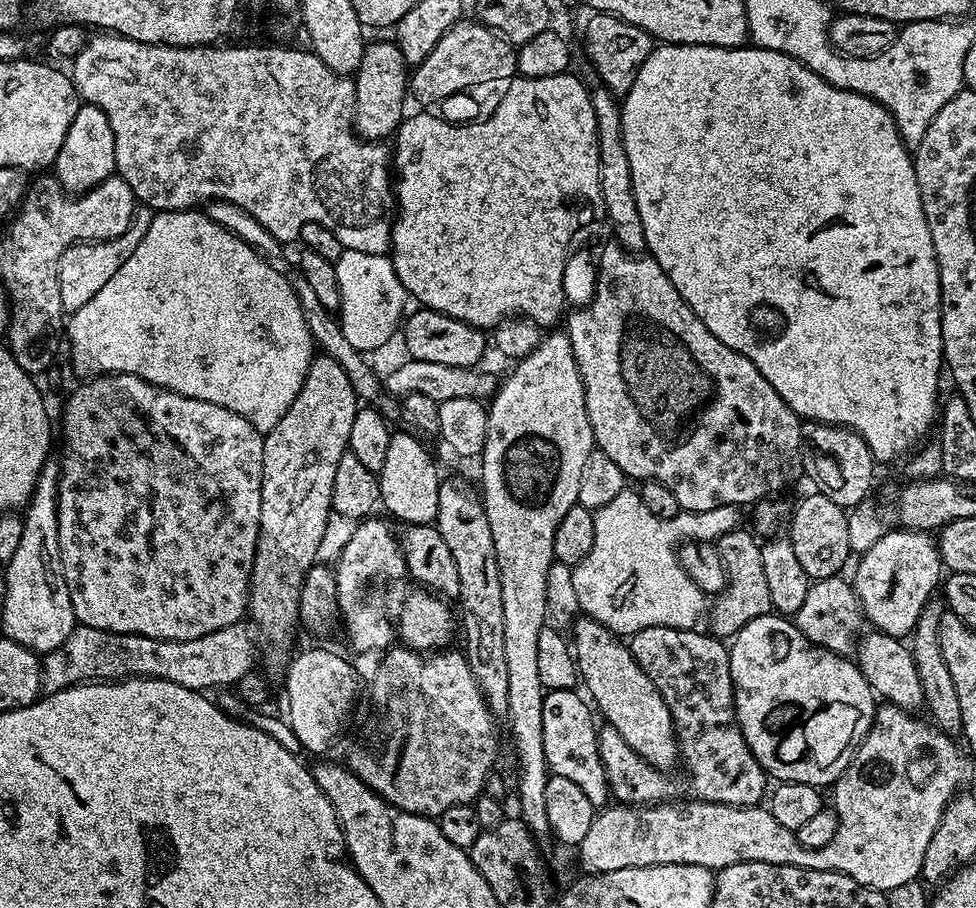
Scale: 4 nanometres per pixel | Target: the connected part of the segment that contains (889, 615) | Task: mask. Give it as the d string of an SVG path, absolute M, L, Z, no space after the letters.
M912 530L885 531L874 546L859 557L856 573L850 576L850 583L863 609L867 623L877 633L904 638L912 632L916 619L932 592L941 583L942 565L935 543Z

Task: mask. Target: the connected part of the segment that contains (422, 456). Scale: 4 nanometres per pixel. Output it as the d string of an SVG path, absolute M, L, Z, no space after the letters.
M396 432L386 446L386 458L378 473L380 481L379 503L385 504L394 515L409 524L431 525L438 514L438 498L442 477L436 473L432 456L408 432Z

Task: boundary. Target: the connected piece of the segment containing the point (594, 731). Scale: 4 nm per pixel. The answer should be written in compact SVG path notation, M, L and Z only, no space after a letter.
M567 688L566 690L551 690L545 695L542 706L544 753L549 769L555 775L570 778L570 782L575 782L581 788L582 794L590 798L593 809L600 810L609 803L610 787L604 763L600 757L597 717L589 701L583 695L580 697L578 693L579 691Z

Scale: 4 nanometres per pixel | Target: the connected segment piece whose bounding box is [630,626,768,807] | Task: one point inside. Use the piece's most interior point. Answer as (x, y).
(690, 669)

